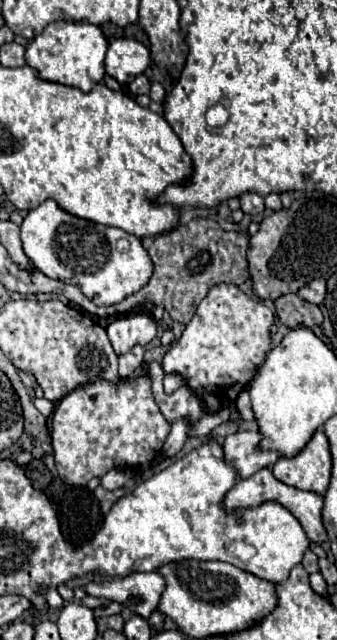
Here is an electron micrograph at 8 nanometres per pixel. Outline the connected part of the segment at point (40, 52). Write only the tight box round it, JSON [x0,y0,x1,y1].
[26,22,108,92]

